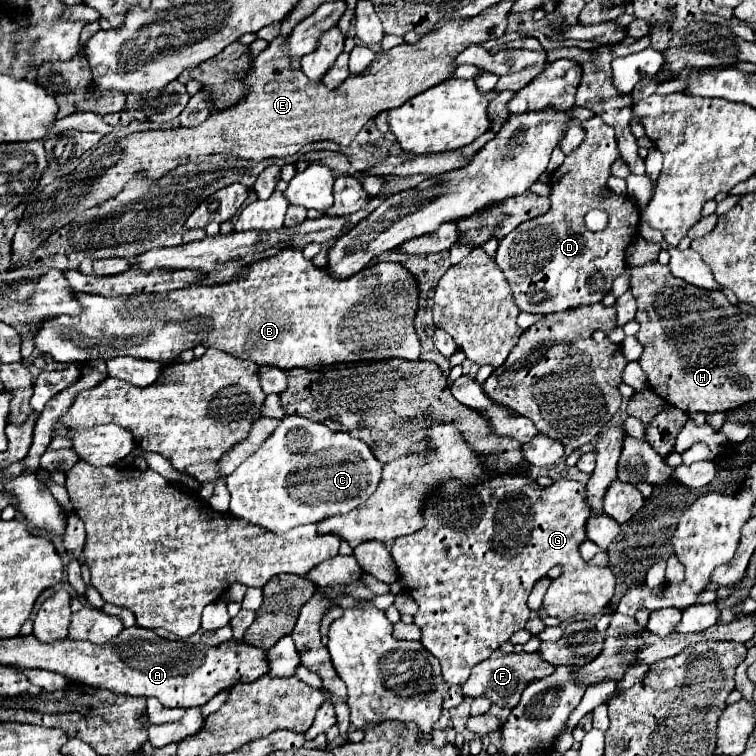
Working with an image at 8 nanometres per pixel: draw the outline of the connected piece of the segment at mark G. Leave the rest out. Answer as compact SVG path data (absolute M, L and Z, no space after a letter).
M504 476L504 478L490 478L488 482L480 484L480 486L468 486L468 484L460 484L460 482L448 482L448 486L440 486L440 490L436 490L436 494L432 494L432 498L428 500L428 506L426 506L426 524L422 530L410 534L410 536L402 536L402 538L396 538L394 540L394 546L392 546L392 558L398 566L398 576L400 580L404 582L404 586L408 586L408 592L410 596L416 600L418 604L418 612L414 616L414 624L420 628L422 632L422 638L420 638L420 644L430 652L434 654L440 664L442 664L442 678L446 684L464 684L468 680L468 674L472 670L474 664L478 664L480 660L488 658L494 650L498 650L514 632L518 632L520 628L524 628L528 616L530 616L530 608L526 604L528 600L528 594L534 586L534 582L542 576L546 576L546 572L560 564L564 568L572 568L572 570L586 570L588 568L588 574L576 574L576 578L564 578L564 574L560 574L556 580L552 580L552 584L548 586L548 592L546 592L546 600L544 600L544 606L546 606L546 612L548 616L556 616L560 620L572 620L576 618L576 614L598 614L608 602L610 598L614 596L614 574L612 570L590 570L590 566L582 560L582 556L578 554L578 544L586 538L584 534L584 522L590 518L592 514L592 508L590 504L586 502L586 486L582 482L576 482L576 480L560 480L560 482L554 482L546 488L538 486L534 480L526 478L526 476Z

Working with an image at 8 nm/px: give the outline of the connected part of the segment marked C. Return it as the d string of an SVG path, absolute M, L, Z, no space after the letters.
M284 416L264 444L226 476L232 494L230 514L282 536L302 524L318 524L358 508L376 490L380 472L382 464L372 450L348 432L334 432L300 416Z

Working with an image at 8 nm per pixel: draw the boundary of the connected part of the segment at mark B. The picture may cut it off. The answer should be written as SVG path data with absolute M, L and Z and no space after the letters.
M286 248L282 252L278 252L272 258L258 261L250 266L246 266L248 275L244 275L232 280L232 286L212 286L212 290L204 290L202 286L194 286L192 288L182 288L182 290L172 290L172 292L160 292L160 294L134 294L134 296L124 296L124 298L102 298L102 296L92 296L92 294L82 294L76 292L76 302L80 304L82 312L76 316L68 316L68 314L60 314L60 316L52 316L40 322L40 326L32 332L32 340L34 340L34 348L42 354L42 356L50 356L56 362L86 362L86 360L108 360L108 358L116 358L116 356L134 356L134 358L150 358L150 360L158 360L158 362L170 362L176 360L180 356L182 350L186 348L194 348L198 344L206 346L206 348L220 348L236 358L244 358L244 360L252 360L256 364L270 364L270 366L278 366L282 370L290 370L296 366L304 366L304 368L316 368L316 366L324 366L324 364L336 364L336 362L358 362L358 360L384 360L384 358L404 358L404 360L418 360L420 356L420 338L414 330L414 318L416 318L416 308L418 308L418 298L420 298L420 290L416 284L416 278L412 276L412 272L408 272L406 266L400 266L400 262L376 262L372 266L366 266L360 274L346 278L346 280L336 280L336 278L328 278L322 268L316 268L310 260L306 260L302 256L302 251L298 248Z

